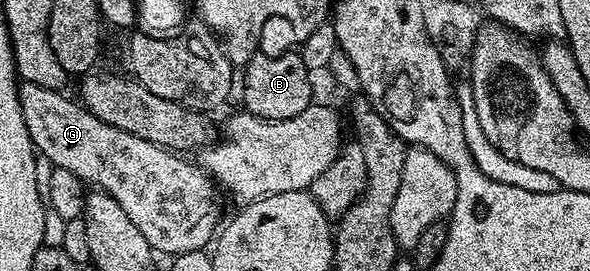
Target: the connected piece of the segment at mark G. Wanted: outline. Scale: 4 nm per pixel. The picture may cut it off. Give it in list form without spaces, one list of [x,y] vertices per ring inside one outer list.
[[[22,81],[18,87],[20,111],[24,115],[24,127],[28,127],[28,135],[32,139],[35,150],[54,164],[55,169],[72,171],[87,186],[112,195],[122,210],[136,223],[140,235],[148,239],[155,254],[170,253],[177,255],[205,250],[212,238],[219,232],[218,220],[222,217],[222,201],[220,190],[193,160],[185,161],[185,156],[169,149],[162,149],[156,143],[148,143],[140,139],[140,135],[128,135],[128,131],[120,131],[120,127],[112,127],[112,123],[104,123],[104,119],[96,119],[73,96],[65,97],[65,92],[48,87],[40,87],[36,83]]]

